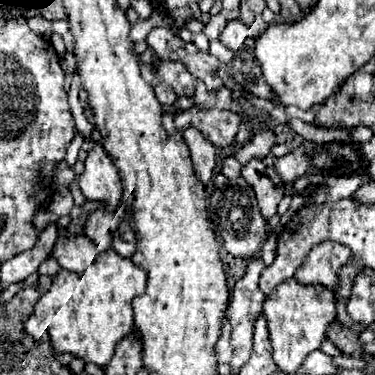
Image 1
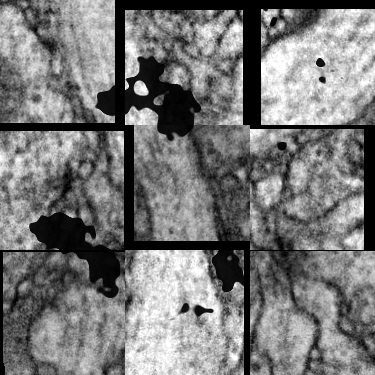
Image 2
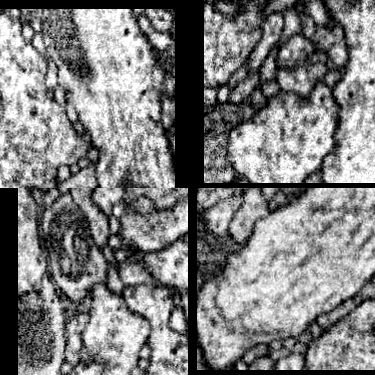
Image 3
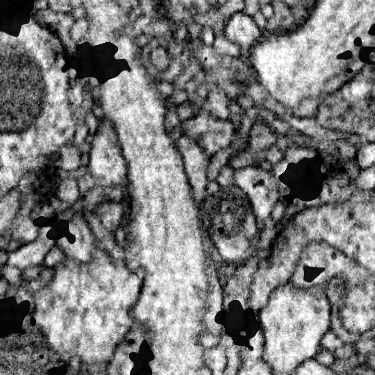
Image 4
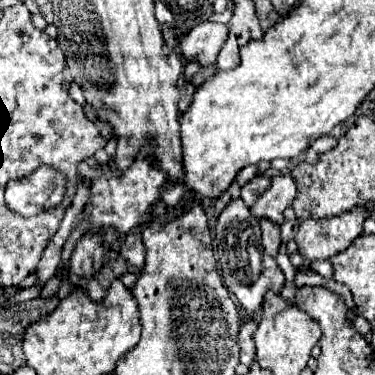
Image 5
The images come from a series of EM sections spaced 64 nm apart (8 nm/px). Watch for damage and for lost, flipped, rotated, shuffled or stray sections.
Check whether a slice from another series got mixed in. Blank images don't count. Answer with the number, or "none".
none

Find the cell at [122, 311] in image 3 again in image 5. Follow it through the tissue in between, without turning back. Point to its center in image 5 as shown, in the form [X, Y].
[284, 338]

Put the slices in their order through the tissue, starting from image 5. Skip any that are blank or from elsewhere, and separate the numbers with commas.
5, 3, 2, 1, 4

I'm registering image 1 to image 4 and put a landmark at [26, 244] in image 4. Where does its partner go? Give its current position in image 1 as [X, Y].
[21, 252]

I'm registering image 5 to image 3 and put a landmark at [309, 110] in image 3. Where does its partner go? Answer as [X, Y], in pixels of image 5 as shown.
[105, 303]

